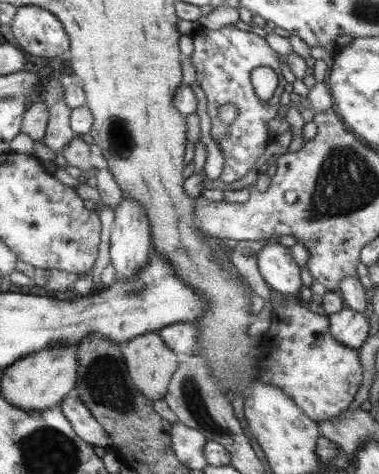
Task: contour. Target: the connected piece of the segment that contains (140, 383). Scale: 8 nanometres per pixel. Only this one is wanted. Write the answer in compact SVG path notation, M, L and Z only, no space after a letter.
M155 333L130 339L121 350L129 378L148 400L160 400L166 394L172 373L178 366L176 356Z

